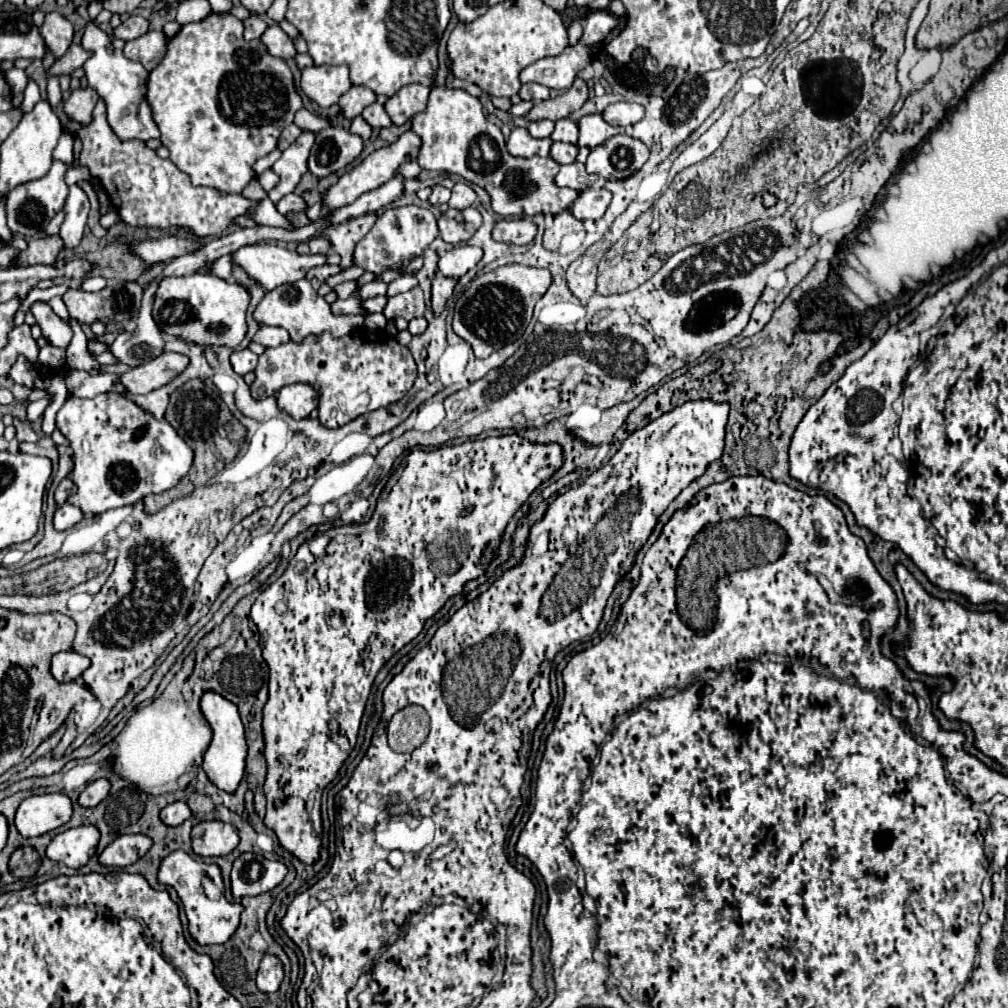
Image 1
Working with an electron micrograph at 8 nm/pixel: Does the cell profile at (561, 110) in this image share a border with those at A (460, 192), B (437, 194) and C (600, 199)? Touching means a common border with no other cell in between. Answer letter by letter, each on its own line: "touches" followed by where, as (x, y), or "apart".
A: apart
B: apart
C: apart

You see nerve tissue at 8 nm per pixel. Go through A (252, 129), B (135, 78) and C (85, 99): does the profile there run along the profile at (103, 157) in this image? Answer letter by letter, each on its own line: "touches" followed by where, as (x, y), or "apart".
A: touches (200, 185)
B: touches (112, 129)
C: touches (91, 117)

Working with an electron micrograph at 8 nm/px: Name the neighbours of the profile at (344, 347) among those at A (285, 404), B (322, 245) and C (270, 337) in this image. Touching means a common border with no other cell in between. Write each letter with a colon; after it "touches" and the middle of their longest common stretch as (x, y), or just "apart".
A: touches (302, 383)
B: apart
C: touches (278, 345)

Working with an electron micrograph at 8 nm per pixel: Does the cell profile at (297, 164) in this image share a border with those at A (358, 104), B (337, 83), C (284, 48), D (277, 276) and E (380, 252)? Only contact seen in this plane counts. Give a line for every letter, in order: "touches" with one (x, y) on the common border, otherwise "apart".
A: apart
B: apart
C: apart
D: apart
E: apart

